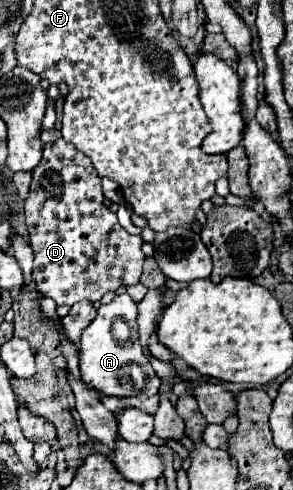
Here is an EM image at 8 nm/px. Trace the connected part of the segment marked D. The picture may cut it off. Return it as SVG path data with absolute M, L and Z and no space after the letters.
M57 139L43 147L43 159L31 171L31 175L33 181L29 197L25 199L25 221L29 229L29 243L35 253L33 279L39 287L39 293L51 297L57 305L75 305L83 299L97 303L107 291L139 283L141 267L145 261L145 255L141 251L143 239L139 235L127 233L119 225L117 215L109 207L105 207L101 179L99 175L95 175L91 159L71 147L71 143Z

